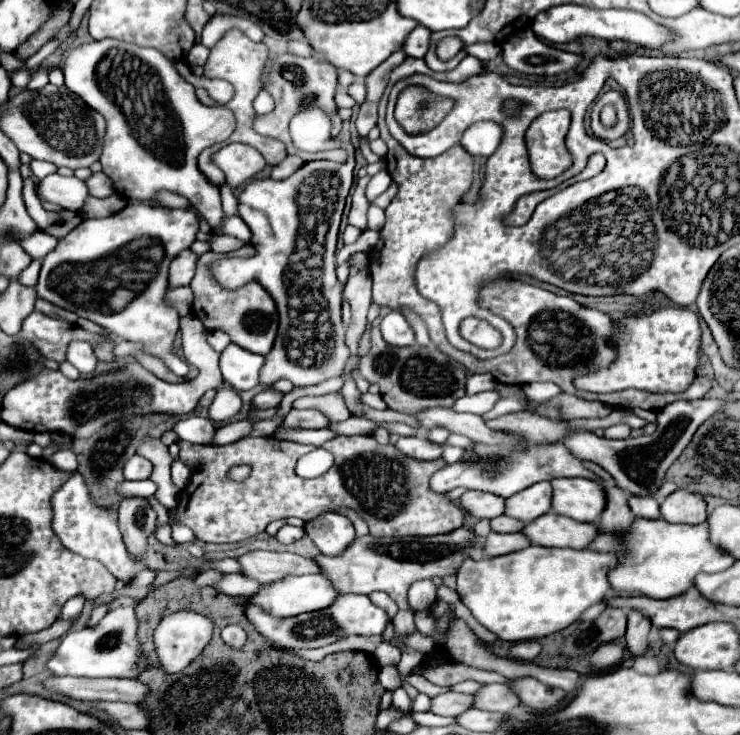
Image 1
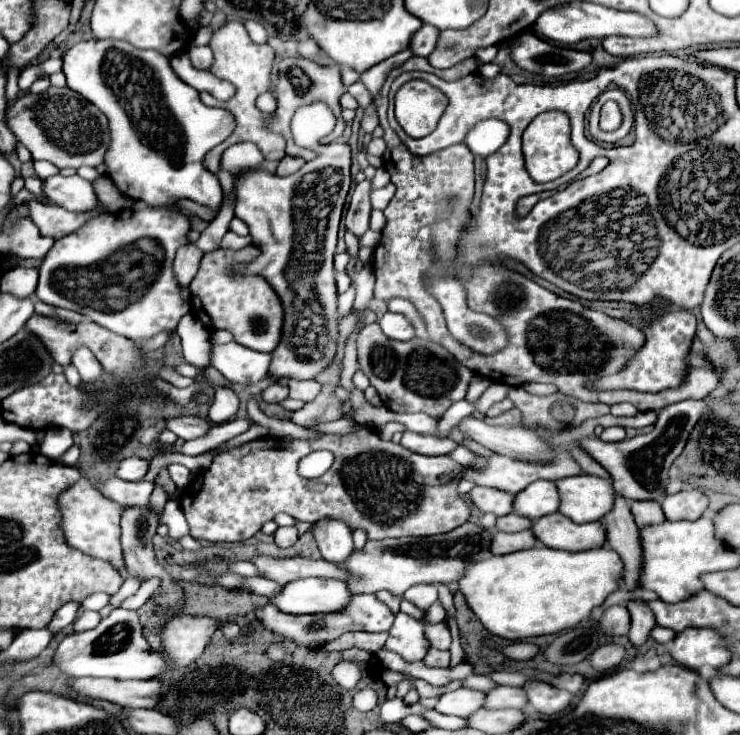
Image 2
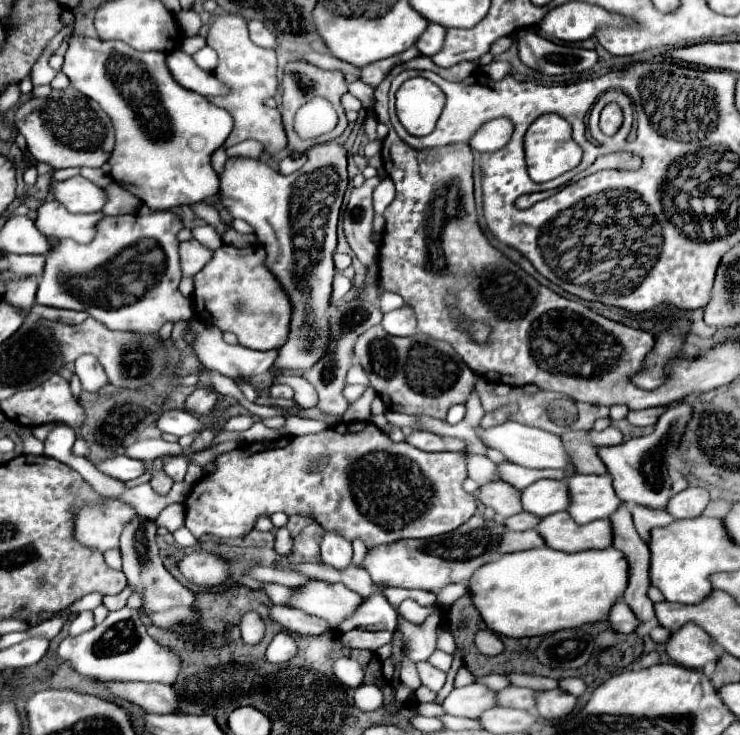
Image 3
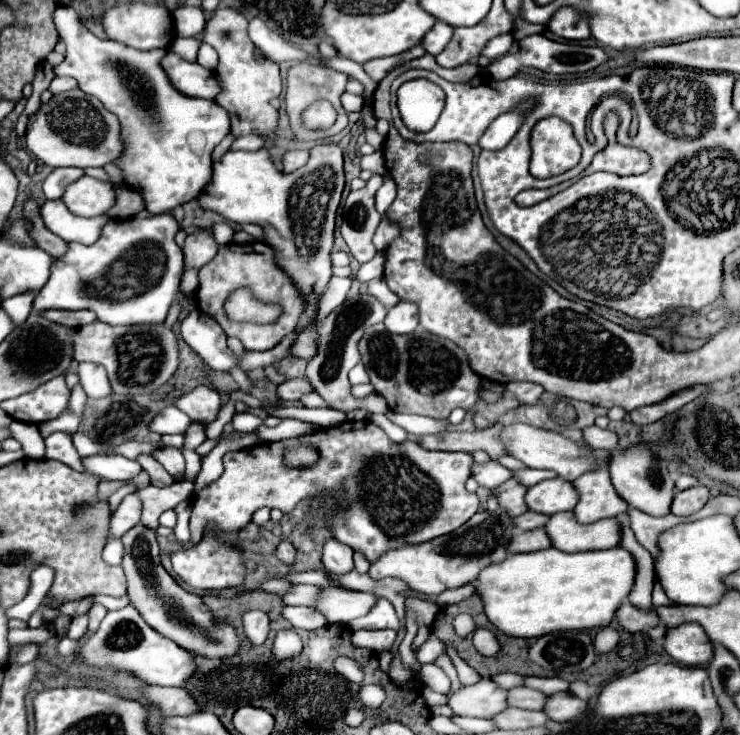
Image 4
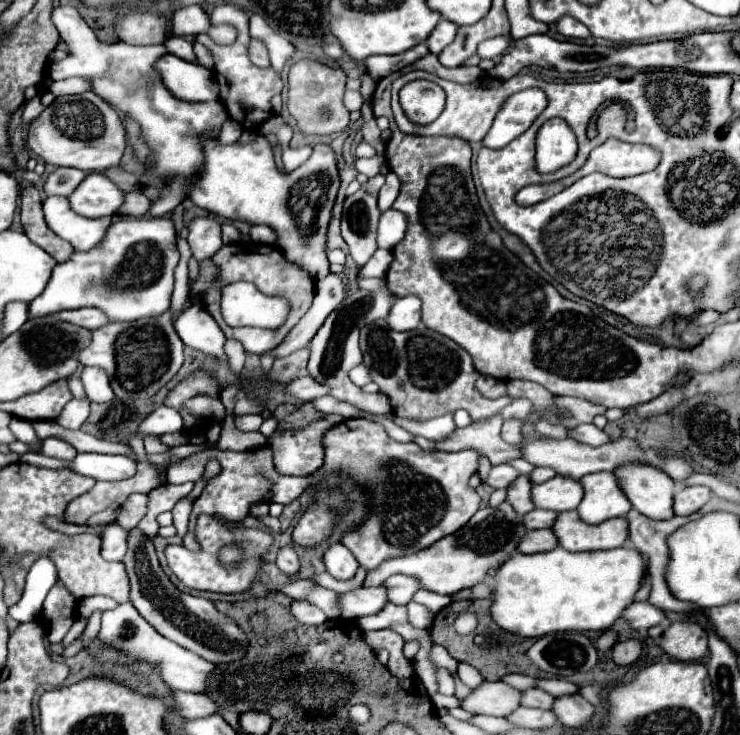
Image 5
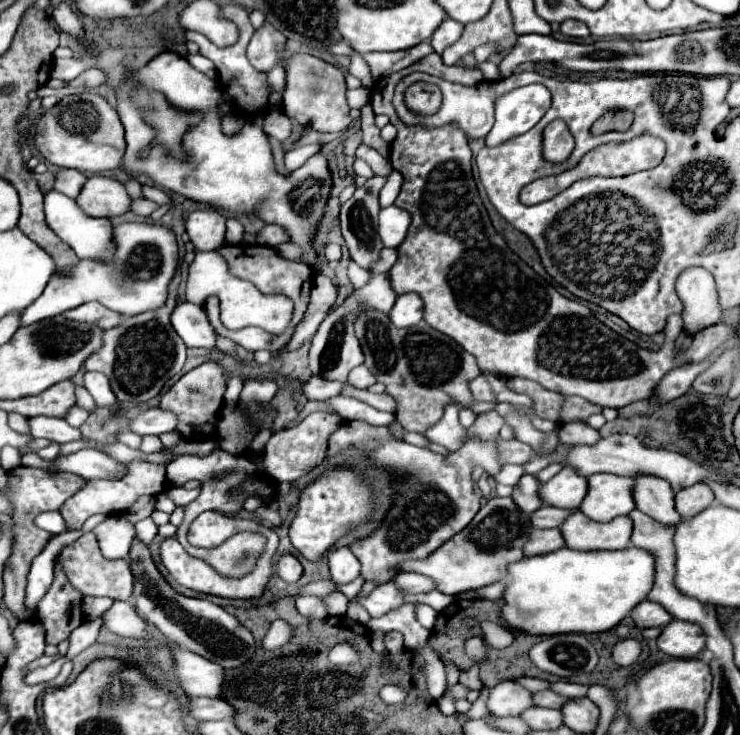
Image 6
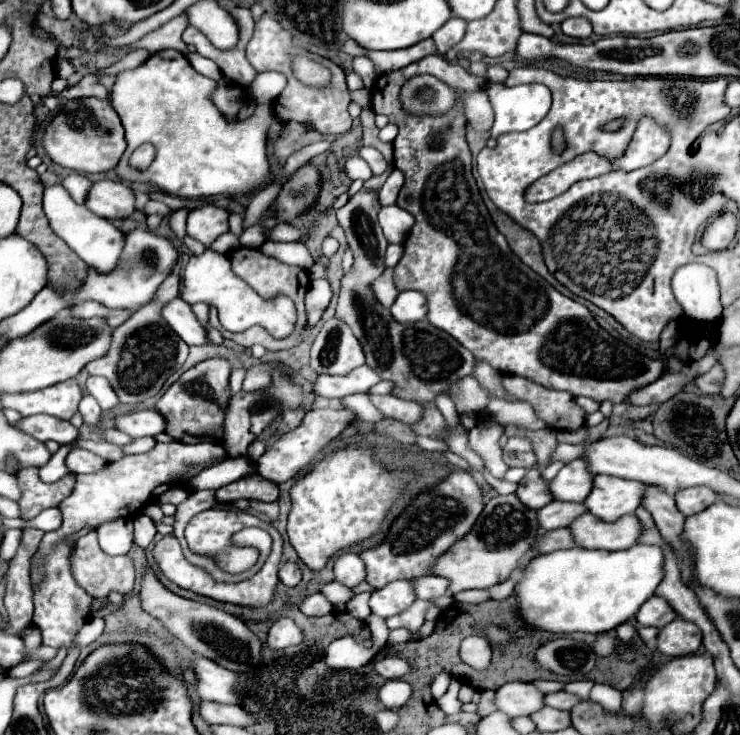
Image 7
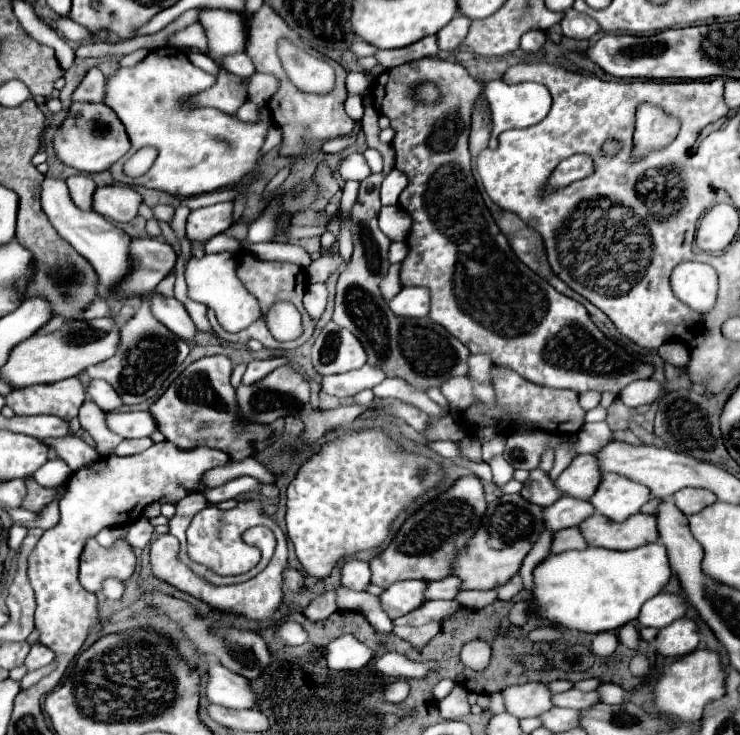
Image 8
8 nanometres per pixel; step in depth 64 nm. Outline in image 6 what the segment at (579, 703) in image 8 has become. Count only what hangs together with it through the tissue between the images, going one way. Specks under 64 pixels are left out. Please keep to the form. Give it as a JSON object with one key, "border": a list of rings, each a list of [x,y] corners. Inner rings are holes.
{"border":[[[544,690],[544,692],[534,694],[534,702],[536,702],[536,706],[544,706],[544,708],[562,708],[568,700],[570,700],[570,698],[560,696],[560,694],[552,692],[552,690]]]}

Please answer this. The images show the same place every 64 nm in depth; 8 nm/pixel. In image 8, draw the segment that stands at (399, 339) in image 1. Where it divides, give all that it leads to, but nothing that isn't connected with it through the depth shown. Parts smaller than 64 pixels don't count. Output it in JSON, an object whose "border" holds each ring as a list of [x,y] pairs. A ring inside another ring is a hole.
{"border":[[[424,286],[402,288],[398,296],[390,300],[390,310],[404,318],[422,318],[430,310],[430,290]]]}

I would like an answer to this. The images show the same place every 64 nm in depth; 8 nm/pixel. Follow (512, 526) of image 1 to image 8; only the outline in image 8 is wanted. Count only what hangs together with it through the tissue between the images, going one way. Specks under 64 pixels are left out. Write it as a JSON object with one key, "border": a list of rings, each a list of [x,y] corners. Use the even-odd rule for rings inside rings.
{"border":[[[562,496],[558,502],[546,508],[546,528],[562,530],[570,526],[578,526],[586,518],[594,514],[594,506],[588,500],[580,500],[574,496]]]}

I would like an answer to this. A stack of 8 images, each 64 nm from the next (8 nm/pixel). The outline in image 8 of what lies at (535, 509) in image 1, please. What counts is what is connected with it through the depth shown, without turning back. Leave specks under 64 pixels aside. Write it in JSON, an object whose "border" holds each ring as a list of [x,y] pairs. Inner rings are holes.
{"border":[[[578,454],[572,464],[558,476],[556,486],[574,498],[588,500],[602,480],[602,470],[598,466],[598,458],[594,454]]]}

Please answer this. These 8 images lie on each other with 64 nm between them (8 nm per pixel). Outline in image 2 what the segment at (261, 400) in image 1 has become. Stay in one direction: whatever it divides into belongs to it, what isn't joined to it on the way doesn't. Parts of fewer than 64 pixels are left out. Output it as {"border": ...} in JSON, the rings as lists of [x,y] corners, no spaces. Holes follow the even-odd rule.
{"border":[[[272,384],[270,388],[266,388],[264,392],[262,392],[262,398],[266,400],[266,402],[282,402],[284,398],[288,398],[288,386],[280,386],[280,384]]]}

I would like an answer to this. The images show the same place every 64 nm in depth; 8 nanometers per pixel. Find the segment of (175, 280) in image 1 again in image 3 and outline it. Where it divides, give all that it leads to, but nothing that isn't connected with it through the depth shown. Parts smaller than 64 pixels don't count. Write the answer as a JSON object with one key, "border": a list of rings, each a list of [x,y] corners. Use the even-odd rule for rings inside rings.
{"border":[[[188,240],[180,244],[180,260],[182,260],[182,274],[184,276],[194,276],[198,270],[204,268],[206,262],[212,258],[212,250],[202,246],[198,240]]]}

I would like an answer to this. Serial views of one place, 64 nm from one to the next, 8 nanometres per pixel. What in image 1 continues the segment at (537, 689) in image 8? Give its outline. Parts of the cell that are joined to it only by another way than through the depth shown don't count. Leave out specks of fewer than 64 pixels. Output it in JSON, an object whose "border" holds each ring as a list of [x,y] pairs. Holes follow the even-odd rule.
{"border":[[[446,692],[436,698],[432,698],[430,712],[440,716],[460,716],[462,712],[470,710],[474,704],[472,694],[460,694],[460,692]]]}

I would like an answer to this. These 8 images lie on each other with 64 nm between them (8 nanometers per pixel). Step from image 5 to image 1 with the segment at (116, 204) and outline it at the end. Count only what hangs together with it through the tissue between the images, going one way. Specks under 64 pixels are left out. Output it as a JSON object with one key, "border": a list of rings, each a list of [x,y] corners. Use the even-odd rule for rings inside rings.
{"border":[[[50,174],[44,180],[40,180],[40,194],[48,202],[52,202],[64,210],[74,210],[74,212],[80,212],[86,198],[90,196],[84,180],[80,180],[76,176],[66,178],[60,174]]]}

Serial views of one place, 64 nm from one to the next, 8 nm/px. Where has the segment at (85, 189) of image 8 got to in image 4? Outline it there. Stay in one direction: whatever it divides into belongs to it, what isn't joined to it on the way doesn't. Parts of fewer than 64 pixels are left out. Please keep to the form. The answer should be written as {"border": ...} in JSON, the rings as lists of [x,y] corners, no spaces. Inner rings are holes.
{"border":[[[56,168],[44,180],[44,194],[46,194],[46,198],[48,200],[62,198],[66,186],[76,182],[82,176],[84,176],[84,170],[80,170],[80,168]]]}

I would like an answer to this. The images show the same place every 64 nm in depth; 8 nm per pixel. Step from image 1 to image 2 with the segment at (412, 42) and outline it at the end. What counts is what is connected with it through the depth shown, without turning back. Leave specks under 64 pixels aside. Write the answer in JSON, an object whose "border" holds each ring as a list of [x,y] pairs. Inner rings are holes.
{"border":[[[424,24],[422,30],[418,30],[418,34],[414,34],[414,46],[410,46],[410,48],[414,50],[416,56],[430,56],[432,50],[436,48],[438,34],[440,34],[440,30],[436,26]]]}

